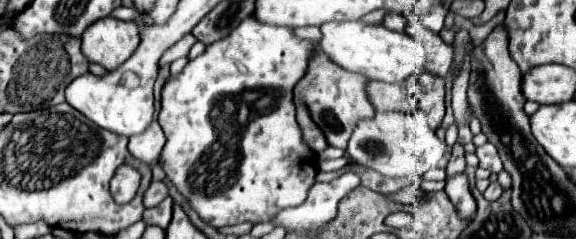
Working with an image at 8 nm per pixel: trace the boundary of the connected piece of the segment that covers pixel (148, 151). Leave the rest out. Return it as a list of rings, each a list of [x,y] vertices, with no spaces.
[[[153,121],[147,127],[147,131],[143,131],[143,135],[129,137],[131,155],[137,157],[139,161],[147,163],[147,165],[157,163],[157,157],[159,157],[163,145],[165,145],[165,135],[163,135],[163,129],[159,127],[157,121]]]

